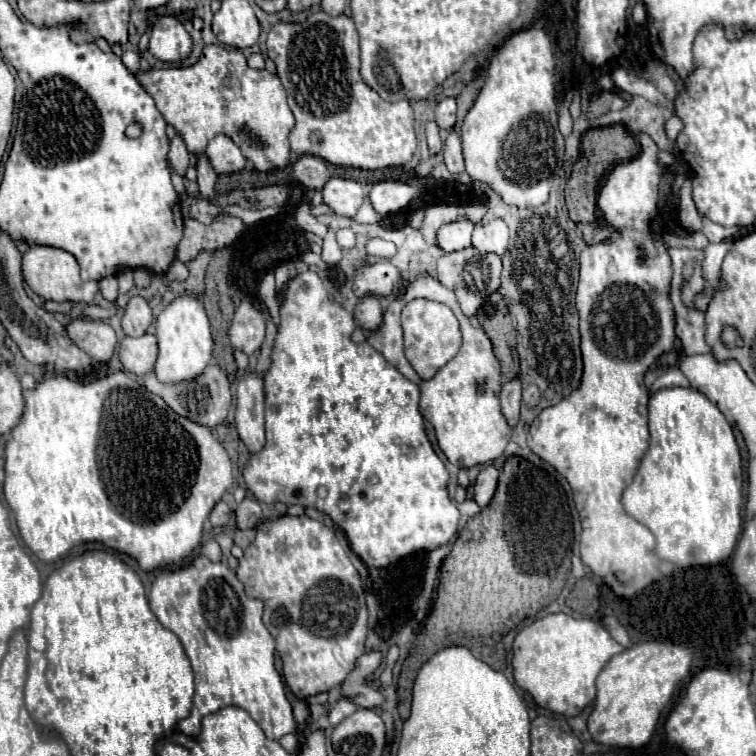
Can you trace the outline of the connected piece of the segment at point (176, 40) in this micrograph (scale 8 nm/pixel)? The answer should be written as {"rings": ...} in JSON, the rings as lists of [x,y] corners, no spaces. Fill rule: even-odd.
{"rings":[[[156,15],[152,17],[148,51],[164,63],[182,61],[192,53],[192,37],[176,17]]]}

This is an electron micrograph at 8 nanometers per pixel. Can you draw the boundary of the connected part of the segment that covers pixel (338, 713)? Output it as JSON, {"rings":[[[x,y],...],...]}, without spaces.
{"rings":[[[340,699],[340,701],[328,711],[328,721],[330,721],[330,725],[338,725],[344,717],[352,715],[356,709],[358,709],[358,707],[352,705],[352,701],[348,701],[348,699]]]}

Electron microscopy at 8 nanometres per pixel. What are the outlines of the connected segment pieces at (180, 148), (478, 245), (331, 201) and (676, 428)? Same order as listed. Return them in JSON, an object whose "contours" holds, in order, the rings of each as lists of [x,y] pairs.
{"contours":[[[[176,135],[170,143],[170,153],[168,153],[168,161],[170,165],[174,167],[174,171],[184,177],[186,175],[186,169],[188,169],[188,161],[190,161],[190,155],[186,151],[186,145],[184,141],[180,139],[180,135]]],[[[494,219],[486,225],[476,225],[472,247],[478,249],[480,255],[496,253],[502,257],[508,249],[508,225],[502,219]]],[[[334,177],[324,185],[322,197],[324,197],[324,203],[332,209],[332,213],[336,217],[352,219],[356,215],[358,207],[364,203],[366,189],[358,181]]],[[[676,387],[676,389],[660,389],[660,393],[650,395],[650,403],[648,403],[648,411],[650,411],[650,447],[640,463],[640,469],[636,473],[636,477],[632,479],[632,483],[626,487],[624,495],[622,495],[622,505],[626,509],[628,515],[632,515],[634,519],[638,519],[642,525],[646,525],[654,535],[656,535],[656,547],[654,547],[654,555],[660,561],[668,561],[674,563],[678,567],[698,567],[698,565],[716,565],[724,559],[728,559],[734,551],[734,545],[738,541],[738,535],[742,531],[742,517],[740,517],[740,505],[742,505],[742,457],[732,433],[732,425],[726,421],[726,417],[718,411],[718,407],[714,403],[710,403],[702,393],[698,393],[692,387]]]]}

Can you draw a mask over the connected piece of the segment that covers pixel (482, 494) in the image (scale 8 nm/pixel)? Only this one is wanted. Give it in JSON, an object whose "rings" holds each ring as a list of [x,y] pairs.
{"rings":[[[488,465],[478,473],[478,479],[474,483],[474,501],[480,507],[486,507],[490,503],[490,499],[494,497],[494,491],[498,485],[498,475],[500,473],[494,465]]]}

